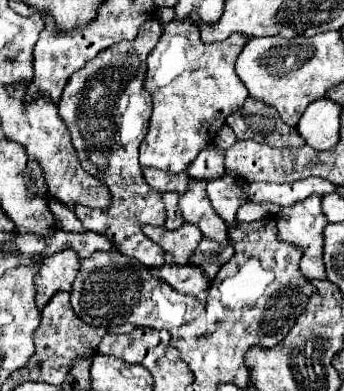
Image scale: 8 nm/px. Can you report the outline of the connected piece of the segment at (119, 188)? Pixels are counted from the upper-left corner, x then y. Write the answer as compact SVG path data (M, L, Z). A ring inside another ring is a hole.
M155 17L147 19L137 39L101 51L97 59L91 59L85 67L75 71L57 105L63 121L69 125L83 169L101 179L111 193L109 211L73 207L75 215L85 229L105 235L113 241L113 247L119 253L135 257L147 267L163 267L165 263L165 251L141 231L143 225L161 227L165 223L165 207L161 203L161 193L145 183L139 167L139 145L145 137L151 115L151 99L141 83L145 79L147 53L157 45L161 33L161 23Z

